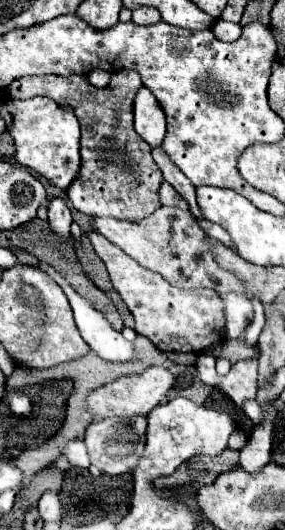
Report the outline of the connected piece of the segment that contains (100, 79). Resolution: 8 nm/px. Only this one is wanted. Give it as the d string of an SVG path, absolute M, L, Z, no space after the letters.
M92 70L88 74L88 80L96 88L106 88L106 84L110 82L110 72L106 72L106 70Z

